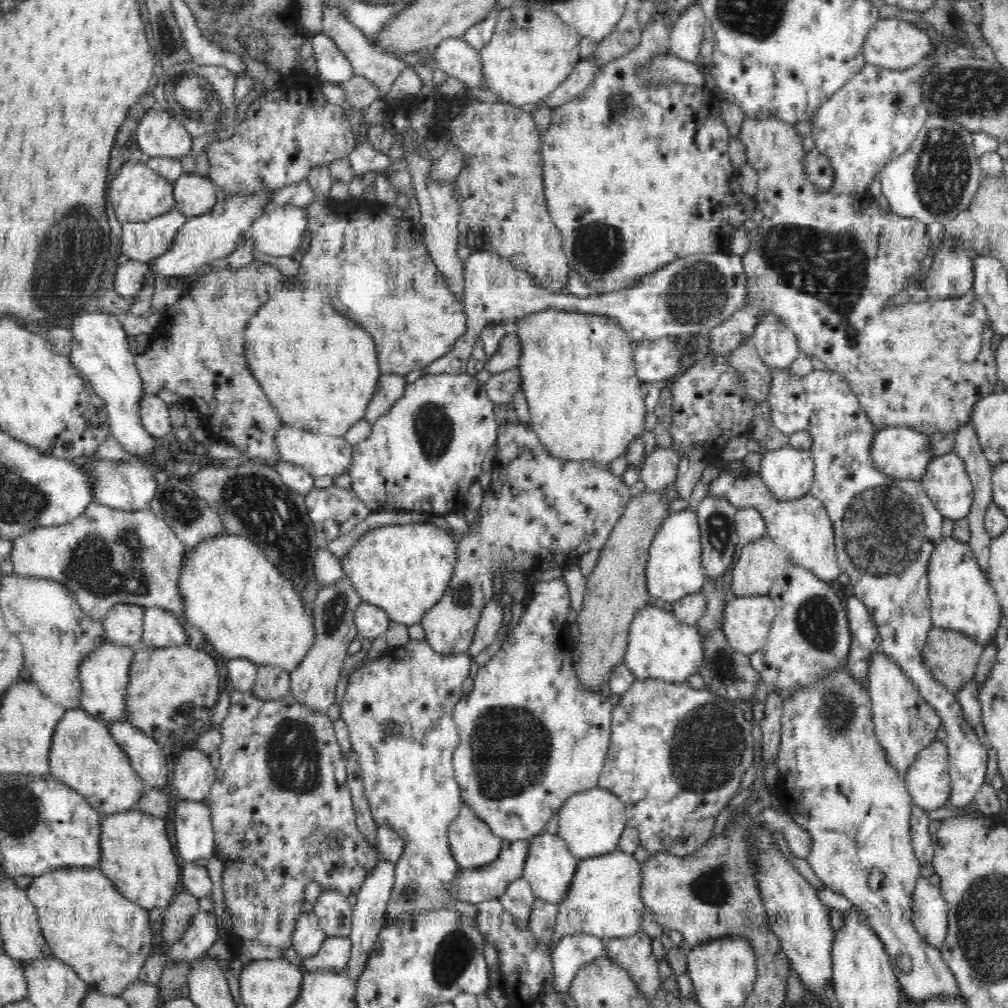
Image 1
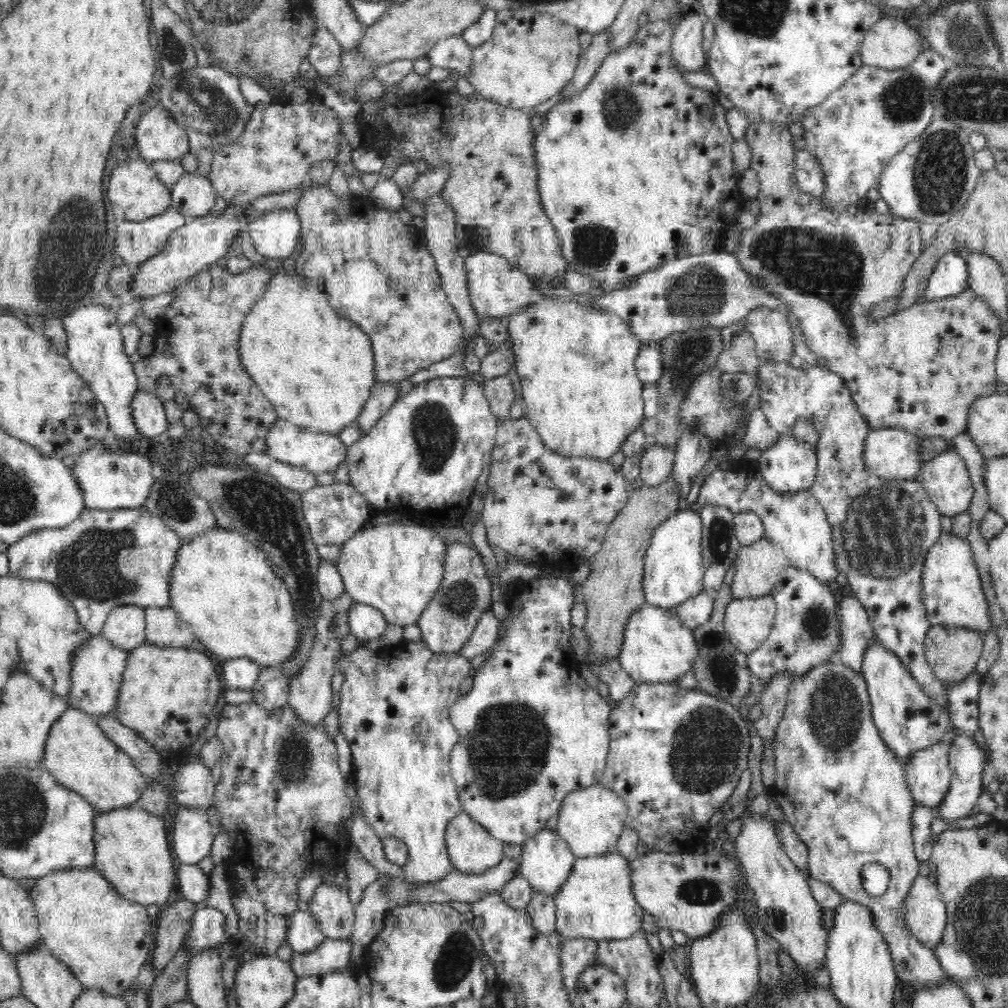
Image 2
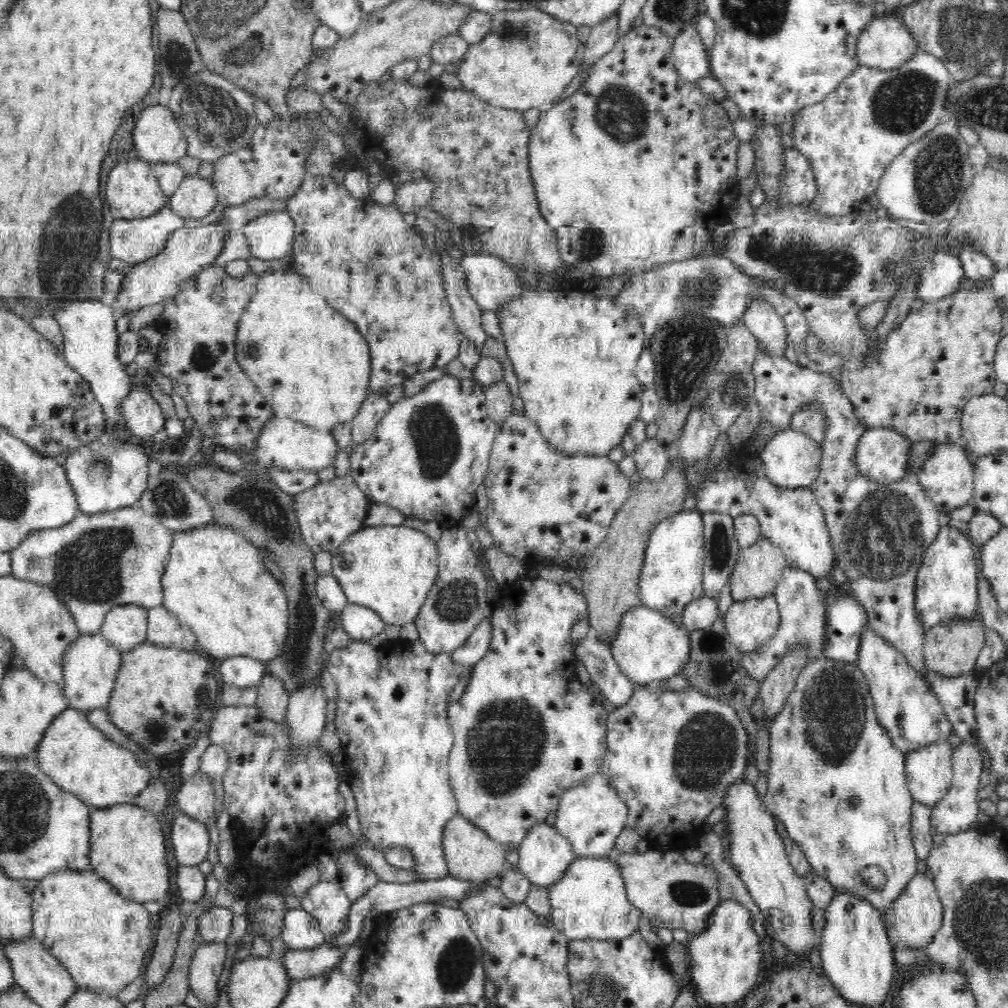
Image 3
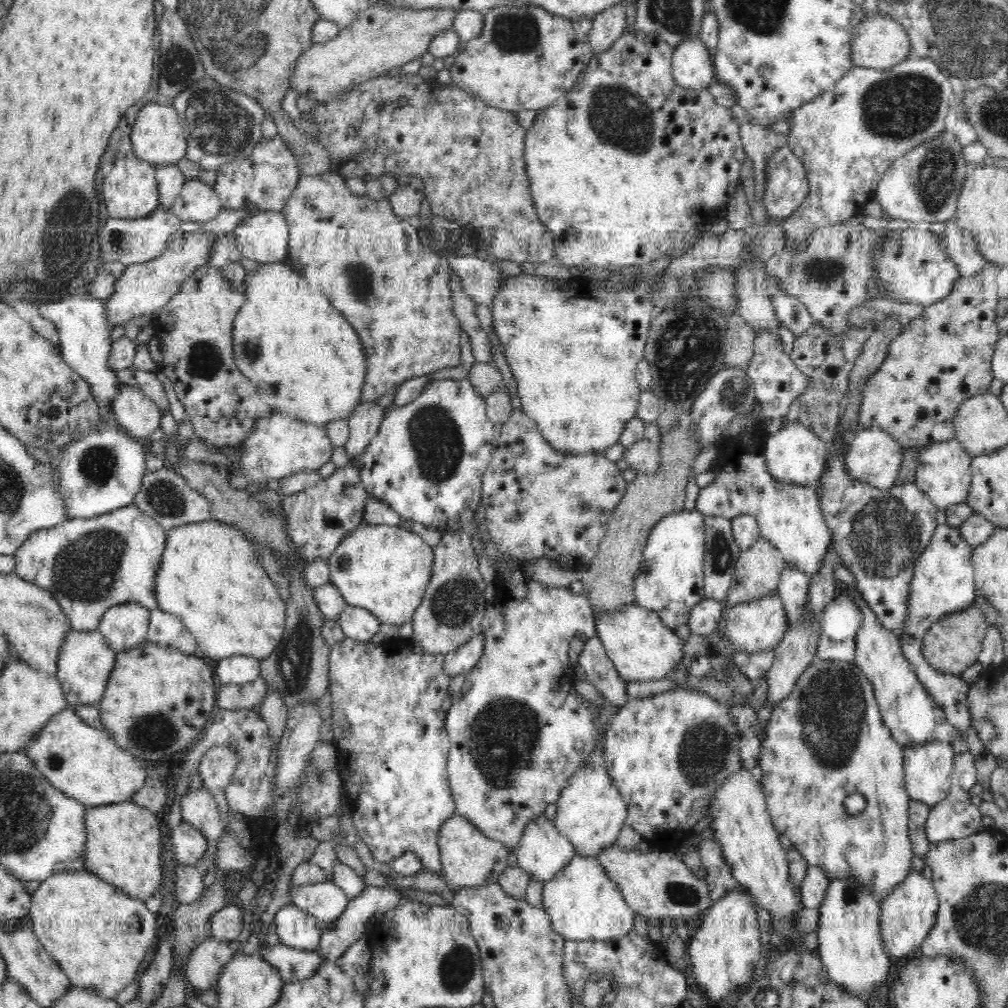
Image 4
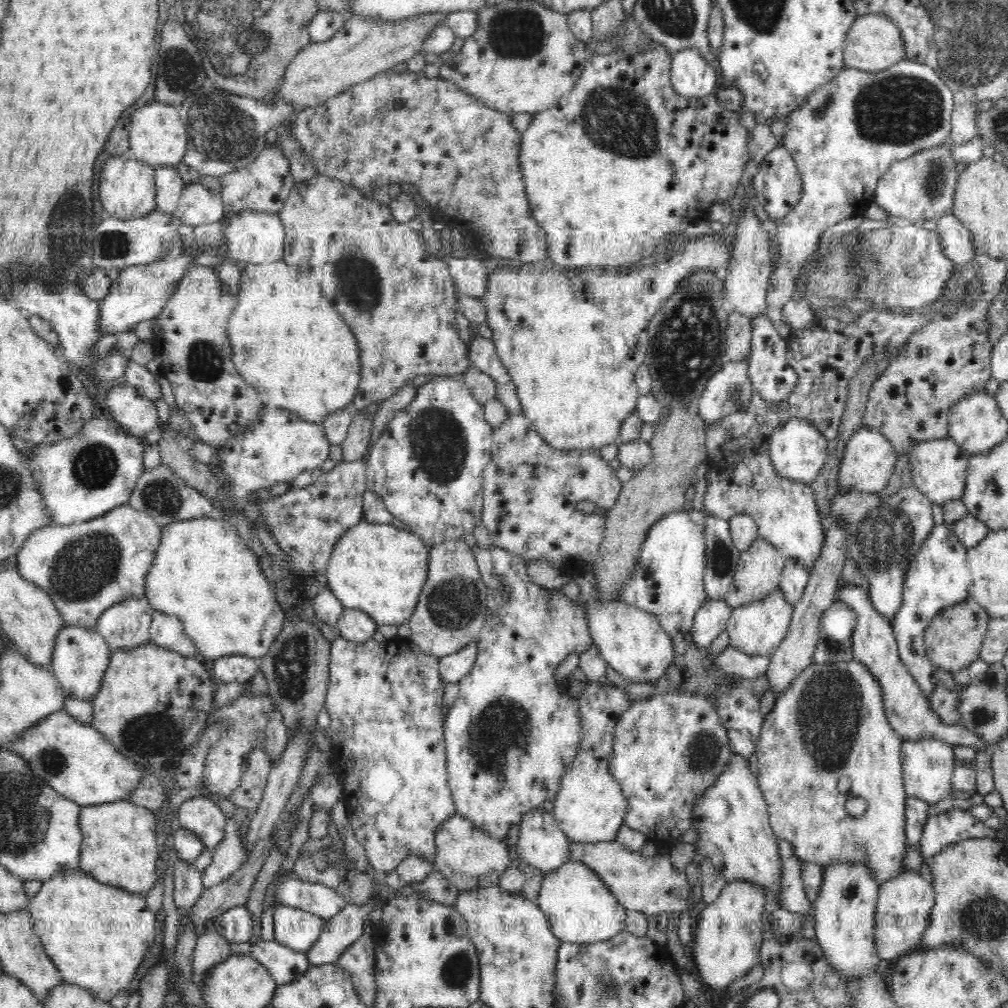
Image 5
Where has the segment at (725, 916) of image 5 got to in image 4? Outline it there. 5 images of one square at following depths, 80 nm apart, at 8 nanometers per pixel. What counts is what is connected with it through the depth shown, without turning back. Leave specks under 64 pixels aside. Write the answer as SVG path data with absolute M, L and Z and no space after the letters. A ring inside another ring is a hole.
M747 889L729 890L701 914L696 933L687 942L688 962L692 964L698 989L709 1003L715 1004L732 992L741 992L753 980L755 966L760 960L763 947L758 928L758 913L754 907L757 905Z

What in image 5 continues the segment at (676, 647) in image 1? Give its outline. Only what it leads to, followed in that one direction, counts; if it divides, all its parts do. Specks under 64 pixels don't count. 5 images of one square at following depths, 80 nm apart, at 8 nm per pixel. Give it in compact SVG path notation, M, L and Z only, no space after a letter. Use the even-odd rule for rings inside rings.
M620 600L588 602L585 613L593 644L598 647L602 658L618 674L637 683L650 683L665 676L666 669L676 655L672 636L664 632L653 614Z

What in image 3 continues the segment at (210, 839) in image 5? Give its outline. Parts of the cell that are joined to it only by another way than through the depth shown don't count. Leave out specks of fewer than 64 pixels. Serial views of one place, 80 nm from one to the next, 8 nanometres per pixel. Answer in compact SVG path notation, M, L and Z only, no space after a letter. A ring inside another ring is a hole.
M201 770L192 775L174 794L178 796L178 800L174 798L178 810L186 816L206 827L210 826L210 821L216 818L214 788Z

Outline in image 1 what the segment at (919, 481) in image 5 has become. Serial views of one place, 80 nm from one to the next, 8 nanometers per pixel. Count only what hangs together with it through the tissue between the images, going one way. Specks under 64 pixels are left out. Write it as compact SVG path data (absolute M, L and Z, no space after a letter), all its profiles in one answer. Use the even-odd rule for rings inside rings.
M954 451L934 457L920 481L945 518L968 516L974 497L973 484L964 461Z

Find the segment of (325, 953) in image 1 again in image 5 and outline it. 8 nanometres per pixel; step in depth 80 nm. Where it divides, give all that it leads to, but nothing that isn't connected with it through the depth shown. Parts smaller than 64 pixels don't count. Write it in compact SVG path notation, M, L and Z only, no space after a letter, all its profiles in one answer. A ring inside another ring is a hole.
M261 938L256 940L254 944L251 944L249 955L266 968L270 977L278 985L305 976L311 967L304 951L292 950L275 939L271 941Z

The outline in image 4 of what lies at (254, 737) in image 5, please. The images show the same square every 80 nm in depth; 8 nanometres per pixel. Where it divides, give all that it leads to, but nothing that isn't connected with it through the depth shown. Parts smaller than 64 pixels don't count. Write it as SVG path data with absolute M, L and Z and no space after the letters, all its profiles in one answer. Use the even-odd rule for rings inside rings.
M218 745L209 748L199 765L203 786L212 791L225 790L232 782L237 767L238 756L234 747Z

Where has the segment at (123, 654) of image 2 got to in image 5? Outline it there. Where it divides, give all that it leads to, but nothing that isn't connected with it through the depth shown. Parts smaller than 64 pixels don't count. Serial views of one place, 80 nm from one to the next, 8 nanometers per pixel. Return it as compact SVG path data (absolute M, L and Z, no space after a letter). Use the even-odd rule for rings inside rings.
M64 625L54 643L49 668L62 685L66 697L91 701L100 690L102 676L108 668L111 654L112 650L106 639L95 629Z

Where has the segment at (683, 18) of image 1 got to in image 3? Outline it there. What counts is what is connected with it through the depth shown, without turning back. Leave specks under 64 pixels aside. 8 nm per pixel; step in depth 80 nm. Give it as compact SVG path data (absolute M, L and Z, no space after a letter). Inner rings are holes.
M694 22L686 26L673 43L672 60L684 82L696 85L700 78L711 76L709 53Z

